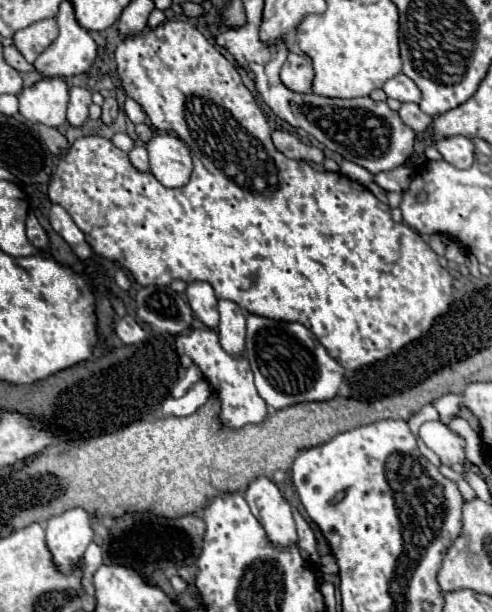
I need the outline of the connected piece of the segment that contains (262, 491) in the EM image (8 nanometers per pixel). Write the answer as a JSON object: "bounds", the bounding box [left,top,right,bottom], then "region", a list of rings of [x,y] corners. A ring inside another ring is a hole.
{"bounds":[244,478,296,548],"region":[[[258,478],[248,486],[244,498],[256,520],[266,530],[268,540],[276,548],[296,544],[296,526],[292,518],[292,508],[282,498],[278,486],[272,480]]]}

